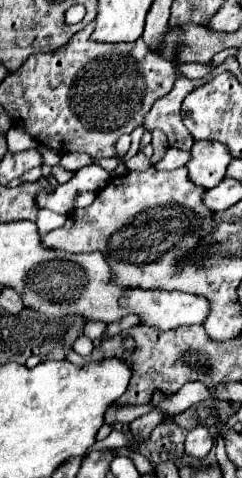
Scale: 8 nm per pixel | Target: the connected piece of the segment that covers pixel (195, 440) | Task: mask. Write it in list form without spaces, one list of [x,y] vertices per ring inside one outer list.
[[[197,424],[185,438],[185,452],[193,458],[205,458],[213,446],[213,436],[205,424]]]

